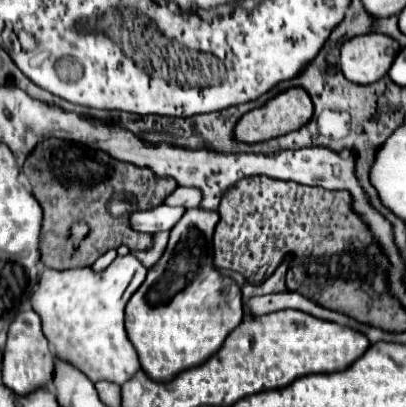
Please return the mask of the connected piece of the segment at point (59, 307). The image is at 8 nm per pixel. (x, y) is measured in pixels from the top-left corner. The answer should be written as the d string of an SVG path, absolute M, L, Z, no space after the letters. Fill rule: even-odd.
M131 253L125 257L117 257L103 271L93 271L91 267L79 267L79 269L67 269L67 271L45 269L41 273L37 291L31 295L31 307L35 309L35 313L39 313L39 317L43 321L43 333L51 345L51 353L55 353L55 357L59 357L59 359L73 363L93 383L113 381L117 385L123 385L127 379L131 379L141 369L141 365L139 365L135 347L131 345L131 341L125 333L123 309L127 305L125 297L129 297L143 283L145 275L147 275L147 269Z

